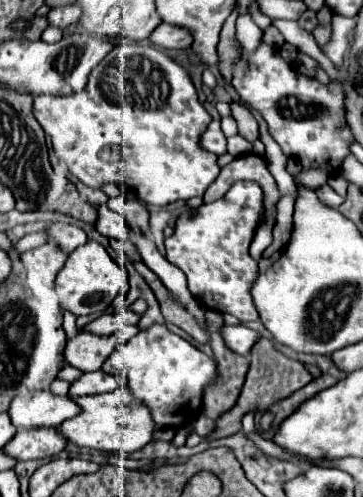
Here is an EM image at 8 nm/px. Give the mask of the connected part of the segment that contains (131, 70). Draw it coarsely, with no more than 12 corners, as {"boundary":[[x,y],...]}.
{"boundary":[[117,43],[83,93],[37,97],[87,187],[165,207],[219,155],[187,71]]}

